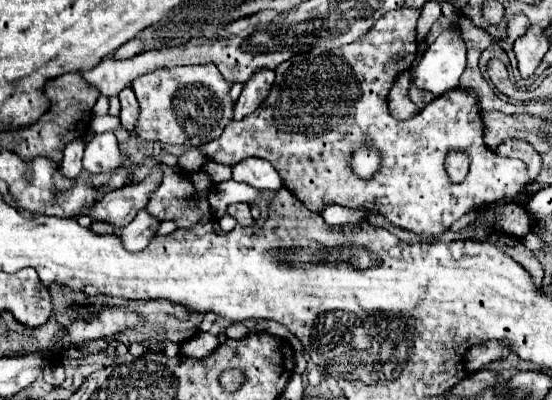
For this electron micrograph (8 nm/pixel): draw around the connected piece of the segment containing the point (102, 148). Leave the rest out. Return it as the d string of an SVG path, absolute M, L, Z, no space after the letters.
M101 132L95 134L87 146L83 156L83 168L91 174L113 170L121 164L121 154L117 146L117 138L113 132Z

